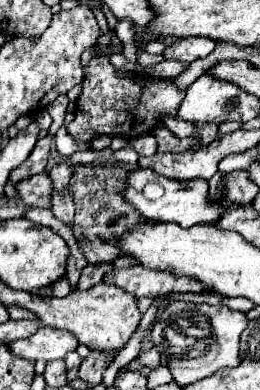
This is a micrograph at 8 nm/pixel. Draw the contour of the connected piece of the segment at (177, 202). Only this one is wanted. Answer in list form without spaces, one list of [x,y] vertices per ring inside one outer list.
[[[131,169],[127,171],[127,181],[123,189],[123,199],[131,203],[143,217],[153,219],[153,221],[175,221],[183,227],[191,227],[197,223],[215,223],[223,211],[227,209],[229,201],[221,199],[219,203],[213,203],[207,193],[209,185],[203,179],[193,179],[193,181],[175,181],[157,175],[151,169]]]

